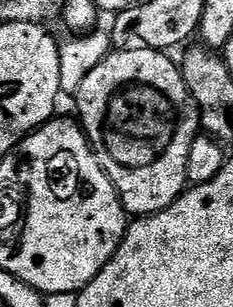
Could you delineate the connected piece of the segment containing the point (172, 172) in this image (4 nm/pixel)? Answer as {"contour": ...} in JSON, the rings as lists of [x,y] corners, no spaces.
{"contour":[[[150,48],[147,50],[127,50],[126,52],[110,51],[105,60],[99,62],[99,66],[95,66],[95,70],[91,70],[91,74],[87,74],[87,78],[83,78],[83,82],[75,94],[78,112],[76,115],[79,117],[81,127],[85,130],[85,136],[89,139],[89,147],[97,155],[101,169],[111,178],[117,191],[117,197],[121,200],[121,205],[125,208],[126,213],[133,218],[144,218],[161,212],[167,206],[171,206],[171,202],[178,200],[181,193],[185,191],[187,187],[187,153],[190,152],[191,142],[199,134],[201,128],[201,111],[197,109],[197,104],[191,98],[191,90],[187,90],[187,82],[183,82],[180,67],[171,57],[172,55],[156,52]]]}

